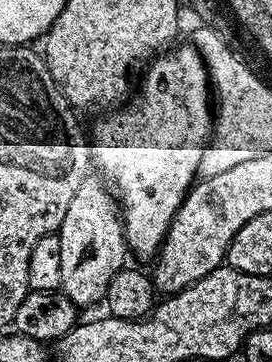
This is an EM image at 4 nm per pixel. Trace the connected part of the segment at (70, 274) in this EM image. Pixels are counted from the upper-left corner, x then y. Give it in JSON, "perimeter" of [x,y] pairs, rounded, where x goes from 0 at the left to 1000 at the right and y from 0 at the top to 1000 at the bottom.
{"perimeter":[[[313,500],[287,530],[272,530],[272,552],[257,552],[257,575],[243,575],[243,608],[228,608],[213,638],[213,707],[228,718],[221,801],[287,851],[379,837],[404,773],[460,743],[456,710],[478,702],[456,616],[434,599],[430,550],[338,500]]]}

